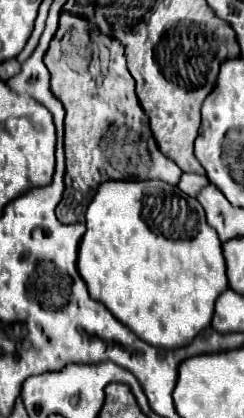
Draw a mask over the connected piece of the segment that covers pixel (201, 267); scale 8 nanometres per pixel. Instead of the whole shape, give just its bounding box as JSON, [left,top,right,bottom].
[76,181,228,349]

